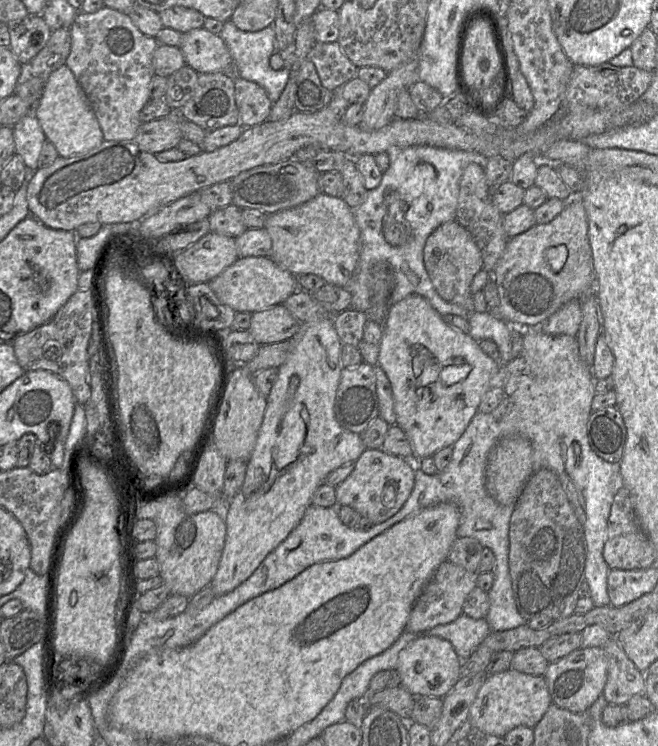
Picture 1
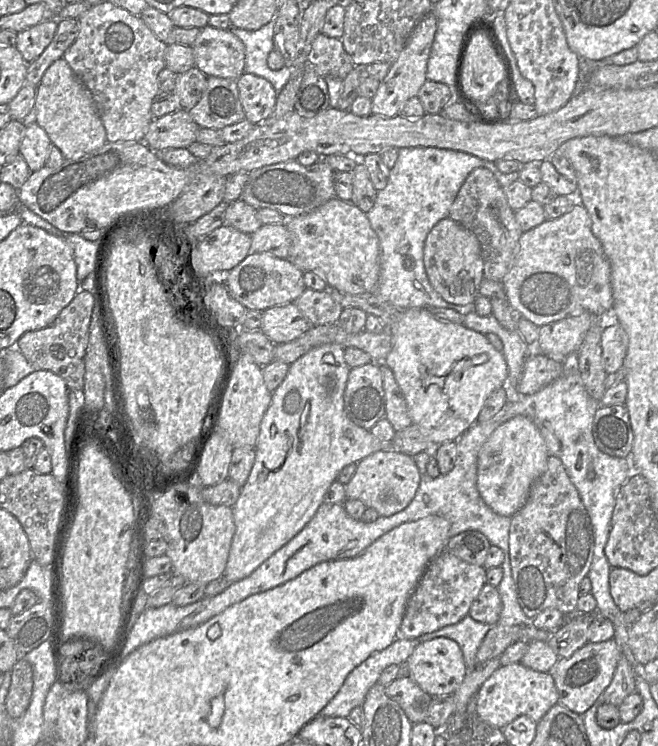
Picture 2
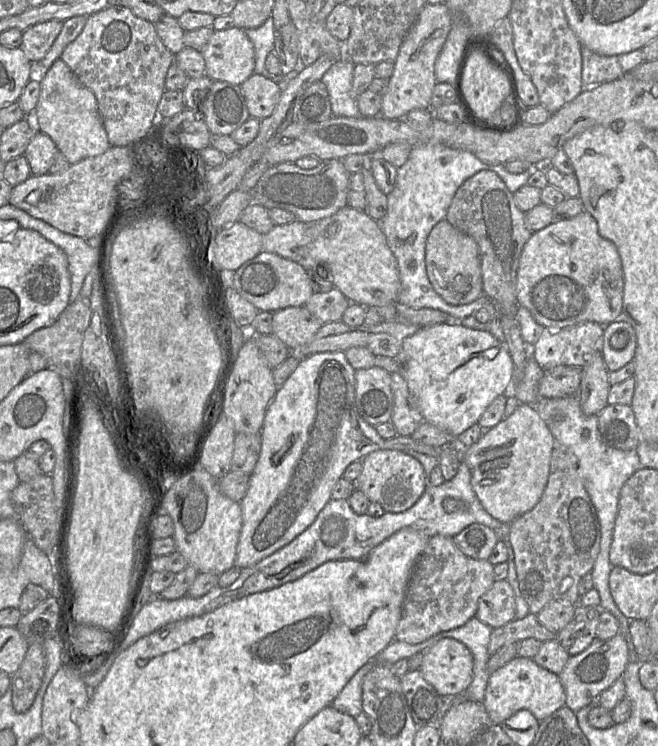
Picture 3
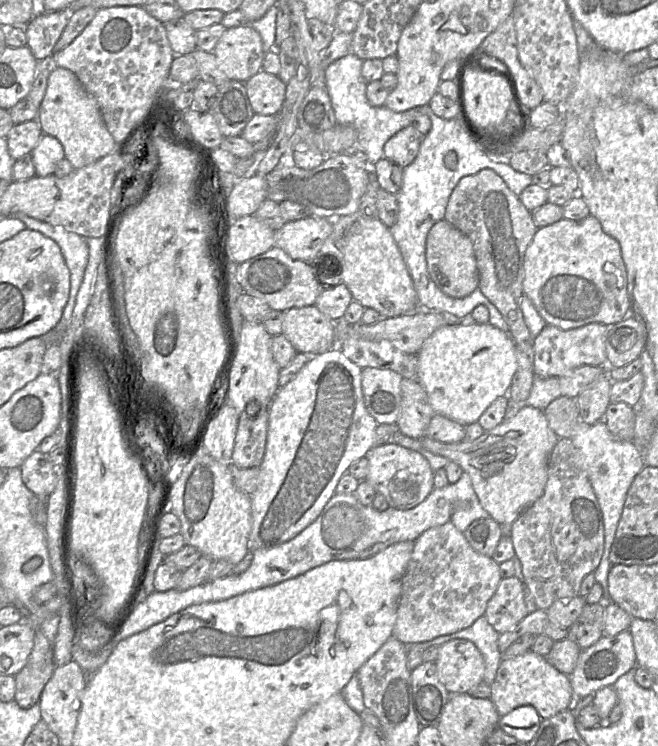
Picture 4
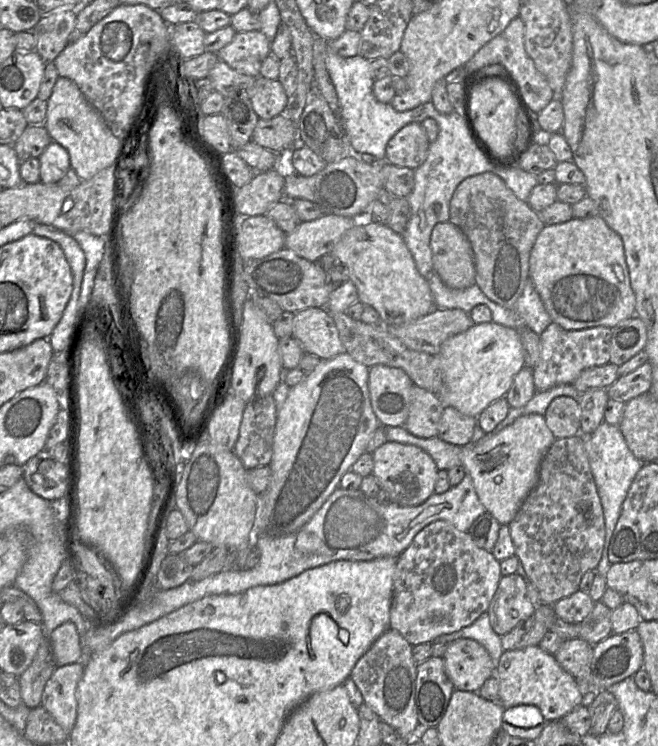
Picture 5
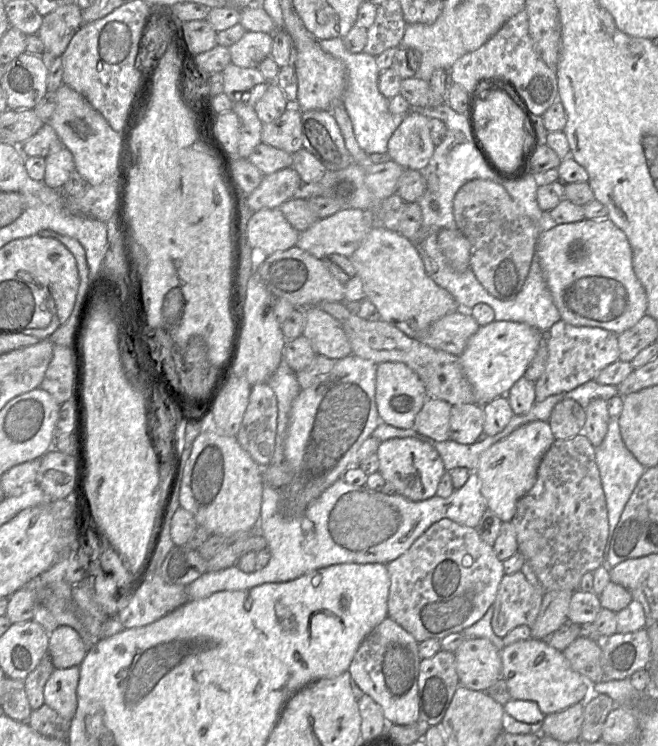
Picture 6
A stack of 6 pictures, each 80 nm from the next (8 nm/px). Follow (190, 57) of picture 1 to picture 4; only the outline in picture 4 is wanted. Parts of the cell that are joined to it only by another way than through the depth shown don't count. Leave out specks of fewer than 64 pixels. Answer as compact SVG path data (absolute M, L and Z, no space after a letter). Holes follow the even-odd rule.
M249 23L226 29L212 53L229 80L245 82L262 69L262 39Z

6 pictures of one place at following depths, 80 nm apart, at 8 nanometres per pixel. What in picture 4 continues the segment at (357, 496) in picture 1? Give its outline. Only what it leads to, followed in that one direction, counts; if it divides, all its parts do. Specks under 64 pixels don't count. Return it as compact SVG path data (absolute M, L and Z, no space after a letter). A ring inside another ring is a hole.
M395 443L377 445L366 455L369 471L366 481L382 494L389 507L406 510L421 503L434 489L434 472L427 459L418 451L405 448Z

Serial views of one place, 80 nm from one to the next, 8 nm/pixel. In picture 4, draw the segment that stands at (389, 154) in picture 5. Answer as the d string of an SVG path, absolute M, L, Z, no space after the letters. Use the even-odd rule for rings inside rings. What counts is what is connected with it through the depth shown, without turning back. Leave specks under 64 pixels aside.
M409 125L387 140L384 145L383 155L388 160L405 168L416 158L422 137L412 125Z

